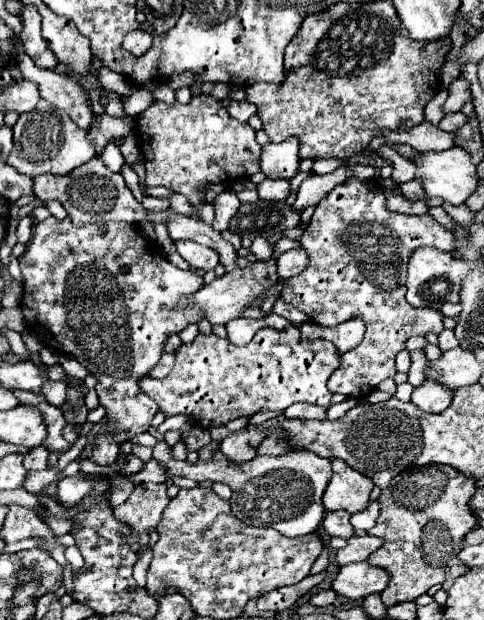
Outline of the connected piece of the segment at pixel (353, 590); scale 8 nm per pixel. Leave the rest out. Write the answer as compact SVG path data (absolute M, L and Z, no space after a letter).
M350 563L338 569L332 581L332 591L346 599L358 601L368 593L384 591L384 587L388 585L388 577L390 575L384 569L376 569L368 563Z

